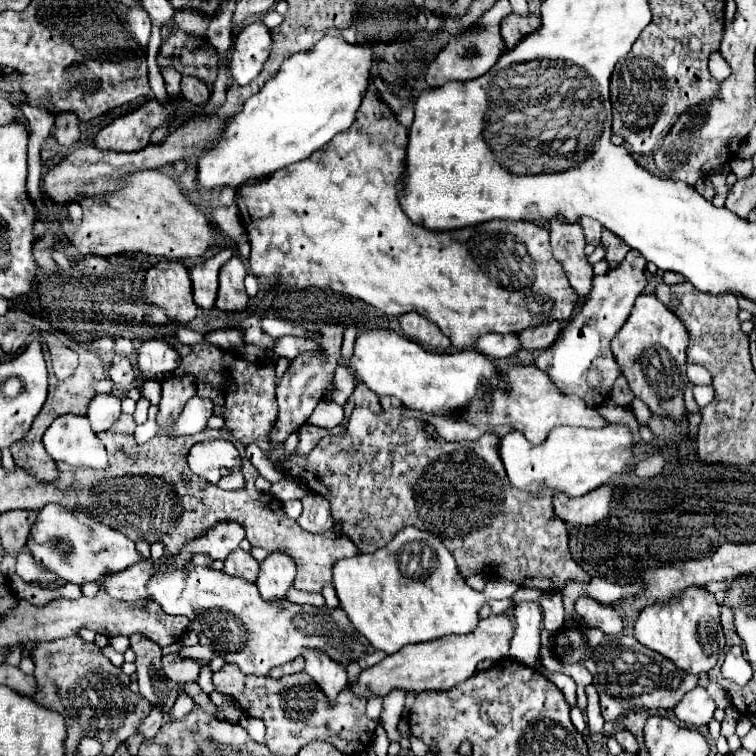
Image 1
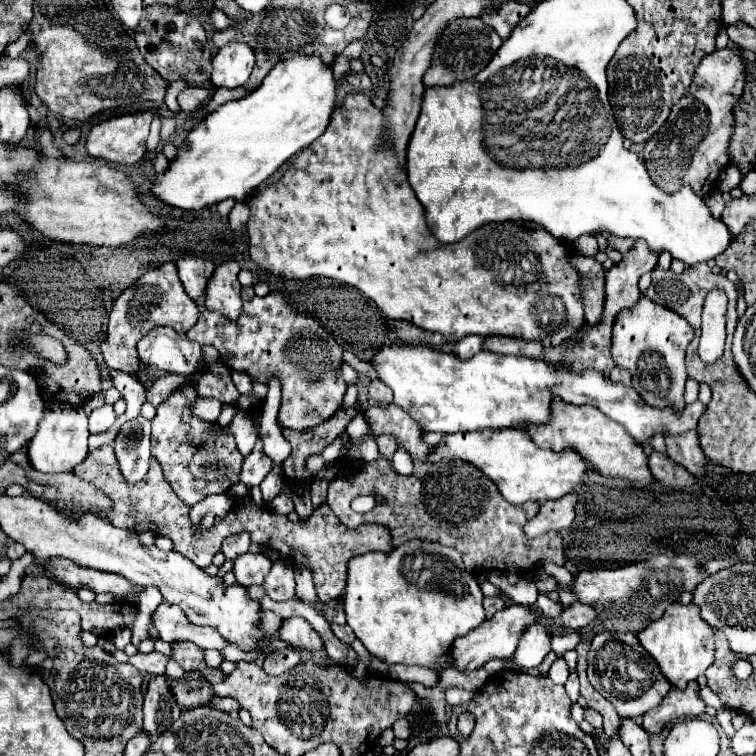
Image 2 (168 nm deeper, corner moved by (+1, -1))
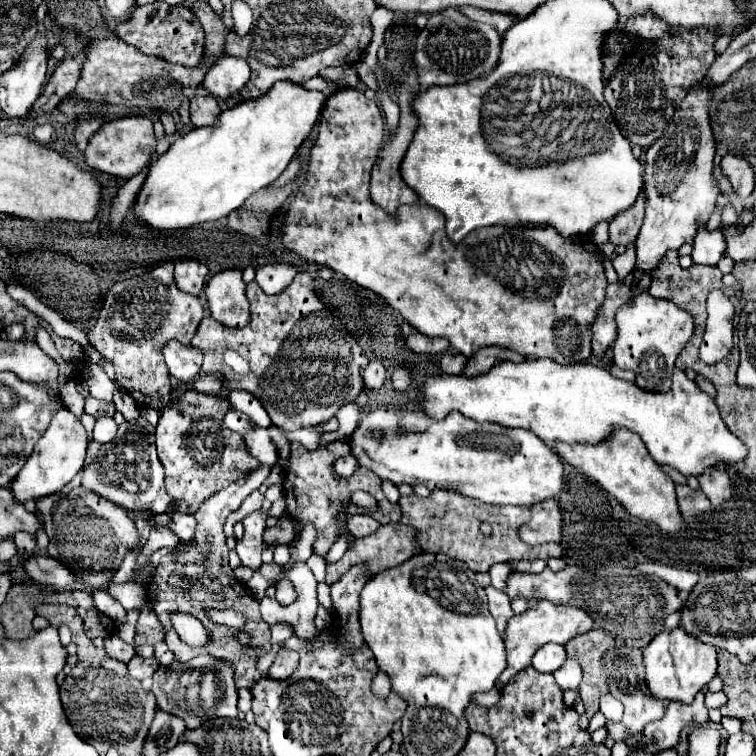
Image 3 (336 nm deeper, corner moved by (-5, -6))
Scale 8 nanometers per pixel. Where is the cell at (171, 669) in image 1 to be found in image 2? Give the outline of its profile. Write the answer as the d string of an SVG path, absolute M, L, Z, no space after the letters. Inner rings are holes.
M151 651L151 653L147 653L147 655L137 653L137 655L129 657L128 663L131 663L137 671L149 673L151 677L155 677L155 675L163 675L163 673L165 673L167 657L161 655L161 653L157 653L157 651Z

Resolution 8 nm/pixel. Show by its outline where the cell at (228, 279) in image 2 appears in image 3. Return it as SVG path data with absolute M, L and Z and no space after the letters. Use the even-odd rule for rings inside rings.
M223 270L215 274L207 288L207 304L211 316L229 326L243 328L249 322L249 302L245 296L245 282L241 278L241 270Z

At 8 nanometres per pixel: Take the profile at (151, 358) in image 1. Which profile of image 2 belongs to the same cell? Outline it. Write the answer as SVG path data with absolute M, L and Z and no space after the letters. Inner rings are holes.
M155 327L137 345L141 361L167 373L193 375L205 367L203 347L171 327Z

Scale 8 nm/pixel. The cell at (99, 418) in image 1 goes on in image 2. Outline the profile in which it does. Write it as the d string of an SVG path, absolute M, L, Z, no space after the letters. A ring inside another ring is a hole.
M103 405L99 409L95 409L91 415L89 415L89 431L91 433L103 433L107 431L113 423L115 423L115 411L111 405Z

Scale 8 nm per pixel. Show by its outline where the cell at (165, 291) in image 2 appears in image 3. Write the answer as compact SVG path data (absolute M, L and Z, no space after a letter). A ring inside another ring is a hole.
M165 262L151 272L117 282L105 296L97 324L87 336L95 350L111 360L119 386L127 390L141 408L161 410L171 402L171 380L161 348L169 340L191 344L201 318L203 306L199 298L185 294L175 286L173 264Z

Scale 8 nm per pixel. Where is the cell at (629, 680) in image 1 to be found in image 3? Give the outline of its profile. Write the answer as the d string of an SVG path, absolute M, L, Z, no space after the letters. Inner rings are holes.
M615 648L615 650L609 650L607 654L603 654L601 658L603 662L603 668L607 672L607 684L609 684L609 692L623 702L625 706L625 714L623 714L623 720L621 722L615 722L615 728L607 728L611 738L617 742L617 740L627 740L631 734L635 732L643 732L645 724L651 722L651 720L657 720L665 714L665 702L659 702L659 698L651 698L651 694L647 694L647 682L643 682L643 654L641 650L633 648L633 650L627 650L627 648Z

